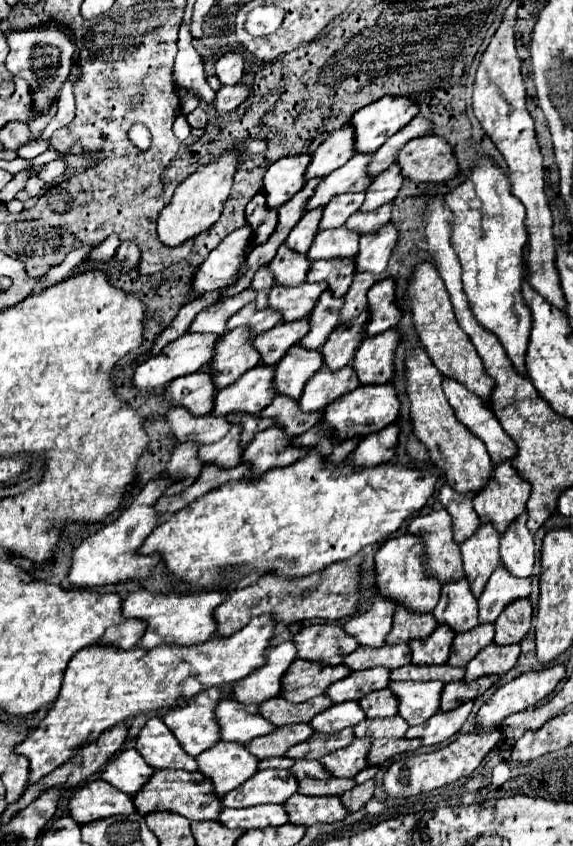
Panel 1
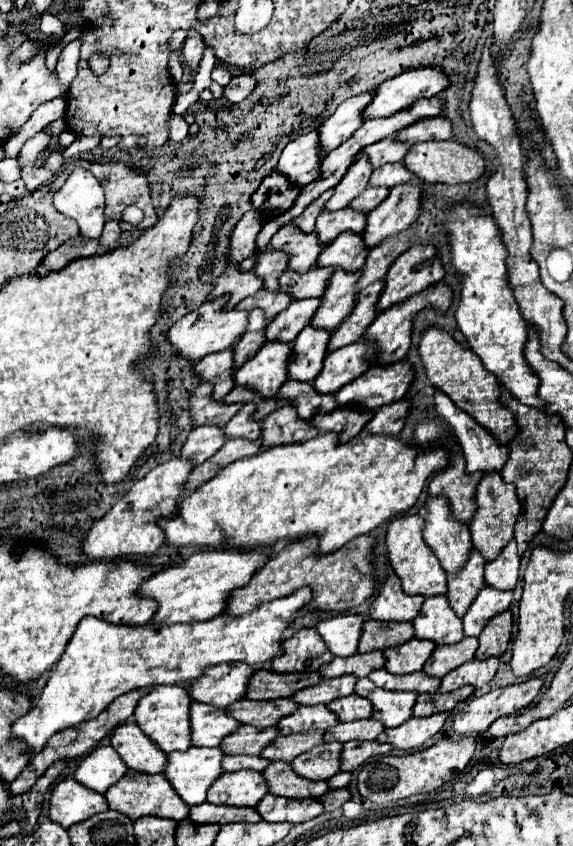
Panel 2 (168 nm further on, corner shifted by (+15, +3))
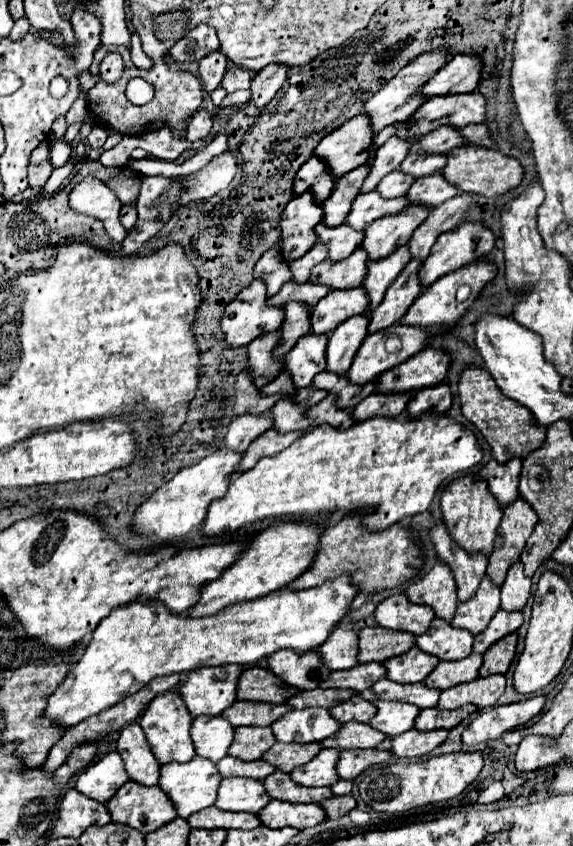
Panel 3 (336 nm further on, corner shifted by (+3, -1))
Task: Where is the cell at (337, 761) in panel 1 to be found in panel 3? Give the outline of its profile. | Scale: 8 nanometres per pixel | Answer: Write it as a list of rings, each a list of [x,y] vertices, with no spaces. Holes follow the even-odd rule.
[[[324,748],[308,764],[292,770],[290,778],[300,786],[332,786],[340,780],[336,774],[338,754],[336,748]]]

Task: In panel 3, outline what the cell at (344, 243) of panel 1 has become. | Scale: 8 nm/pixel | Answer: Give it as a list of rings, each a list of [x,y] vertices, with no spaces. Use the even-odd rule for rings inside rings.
[[[376,190],[360,194],[354,204],[352,204],[352,212],[348,214],[346,224],[352,226],[354,230],[362,230],[368,224],[372,224],[374,220],[378,220],[380,216],[386,214],[396,214],[404,208],[404,196],[396,198],[396,200],[384,200],[380,198],[380,194]]]

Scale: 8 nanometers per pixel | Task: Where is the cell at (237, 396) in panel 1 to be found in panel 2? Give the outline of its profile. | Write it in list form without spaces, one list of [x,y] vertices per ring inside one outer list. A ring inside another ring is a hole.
[[[266,342],[252,360],[234,370],[234,386],[244,386],[262,398],[274,398],[286,382],[286,364],[292,346],[284,342]]]

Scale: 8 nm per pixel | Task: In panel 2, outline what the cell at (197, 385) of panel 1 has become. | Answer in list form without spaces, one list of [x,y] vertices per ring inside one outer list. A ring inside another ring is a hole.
[[[232,348],[204,356],[200,362],[196,362],[192,366],[192,370],[194,370],[194,376],[198,376],[202,382],[212,384],[212,398],[214,400],[222,400],[234,388]]]

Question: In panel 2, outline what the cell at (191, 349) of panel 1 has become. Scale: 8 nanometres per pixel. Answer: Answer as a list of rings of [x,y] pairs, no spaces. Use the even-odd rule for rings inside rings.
[[[220,298],[220,300],[214,300],[214,302],[204,302],[200,308],[196,308],[194,312],[190,312],[188,316],[180,318],[166,334],[170,346],[176,350],[176,358],[184,358],[184,360],[192,360],[192,362],[198,362],[202,360],[206,354],[212,354],[212,352],[222,352],[224,348],[230,348],[240,336],[242,332],[246,330],[246,324],[248,324],[248,312],[238,312],[238,310],[228,310],[224,312],[222,306],[224,306],[226,298]]]

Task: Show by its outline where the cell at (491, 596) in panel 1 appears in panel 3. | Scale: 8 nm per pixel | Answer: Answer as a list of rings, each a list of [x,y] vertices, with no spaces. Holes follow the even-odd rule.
[[[498,610],[496,616],[492,618],[492,622],[488,624],[488,628],[474,638],[474,652],[484,654],[492,644],[496,644],[504,636],[516,632],[522,626],[522,622],[524,622],[522,612],[504,612],[504,610]]]

